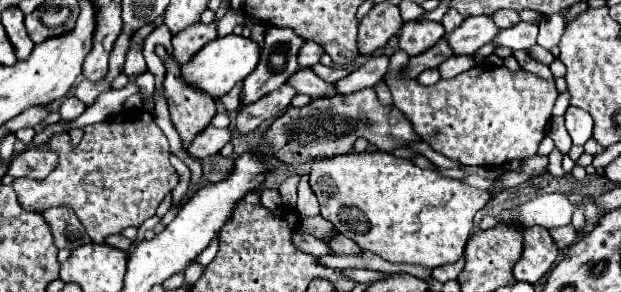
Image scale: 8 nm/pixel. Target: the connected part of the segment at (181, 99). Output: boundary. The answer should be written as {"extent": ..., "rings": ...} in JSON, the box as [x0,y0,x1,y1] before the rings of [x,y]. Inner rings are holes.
{"extent":[164,58,216,150],"rings":[[[170,58],[166,62],[164,88],[172,122],[182,138],[182,148],[188,150],[192,140],[204,132],[204,128],[216,116],[214,98],[208,98],[208,94],[196,88],[188,88],[180,78],[180,64]]]}

